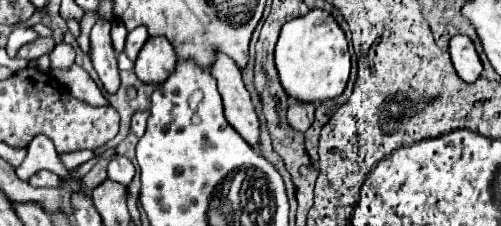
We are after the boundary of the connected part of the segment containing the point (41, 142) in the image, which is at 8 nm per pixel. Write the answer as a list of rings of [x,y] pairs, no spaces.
[[[38,135],[32,139],[32,143],[26,149],[26,159],[22,161],[22,165],[16,169],[20,179],[30,179],[36,171],[42,169],[50,169],[52,173],[56,173],[58,177],[62,177],[66,183],[71,187],[73,192],[81,190],[81,179],[74,179],[68,169],[64,167],[64,163],[60,161],[58,151],[54,149],[54,143],[46,137],[46,135]]]

